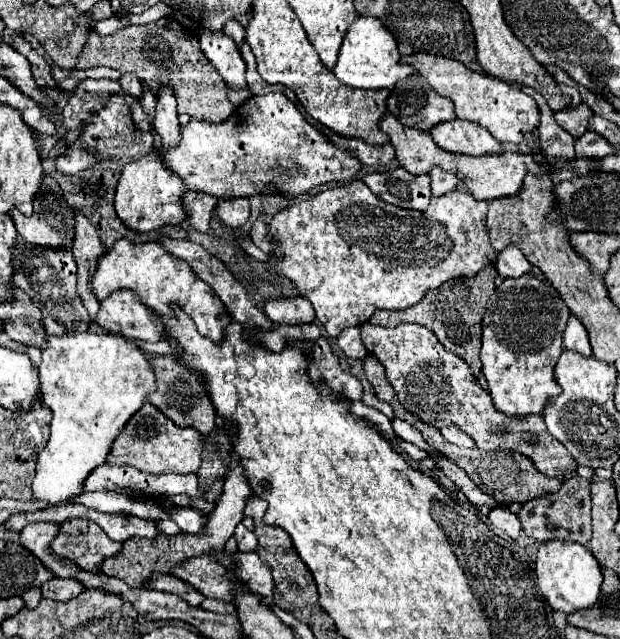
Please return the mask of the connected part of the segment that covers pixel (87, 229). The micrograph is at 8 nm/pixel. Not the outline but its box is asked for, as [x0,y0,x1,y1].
[71,215,105,323]

